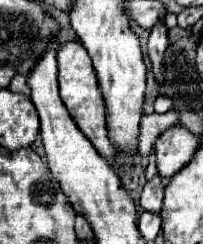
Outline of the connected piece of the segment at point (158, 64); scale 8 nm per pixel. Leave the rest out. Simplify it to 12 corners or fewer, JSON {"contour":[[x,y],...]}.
{"contour":[[162,18],[148,38],[154,76],[162,80],[162,56],[168,46],[168,28]]}

